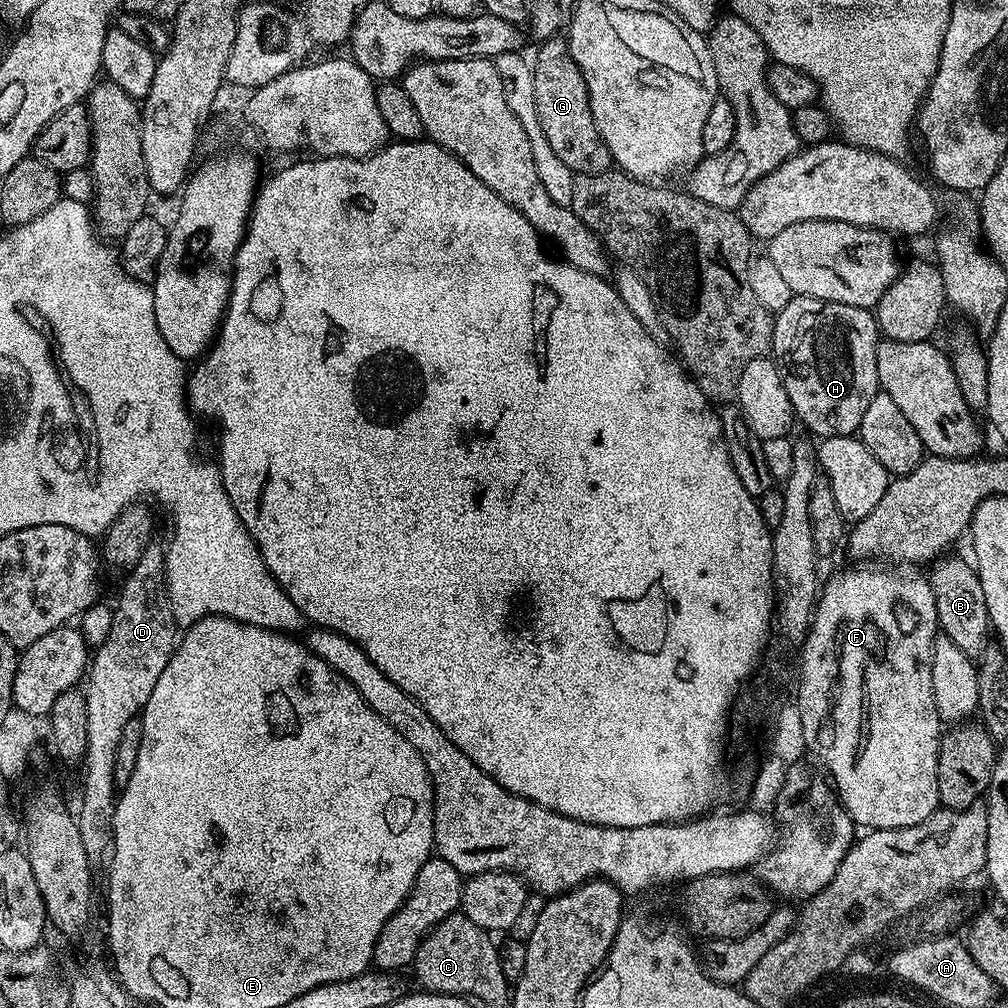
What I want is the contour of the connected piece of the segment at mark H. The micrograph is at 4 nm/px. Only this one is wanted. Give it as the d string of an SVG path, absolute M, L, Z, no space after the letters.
M793 295L792 301L781 312L775 313L770 356L776 361L776 369L786 386L795 419L799 423L801 420L813 432L813 437L850 436L857 431L862 414L866 414L866 406L870 406L870 398L874 398L880 388L877 343L876 317L866 308Z

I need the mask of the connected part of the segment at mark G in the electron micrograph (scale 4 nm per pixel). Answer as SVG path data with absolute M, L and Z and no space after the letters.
M567 39L545 40L537 48L540 49L532 64L535 105L542 132L551 149L575 174L593 176L609 171L613 167L612 155L594 126L588 87L582 70L570 54Z

